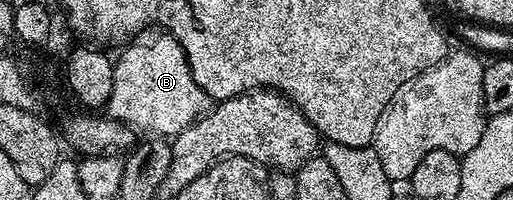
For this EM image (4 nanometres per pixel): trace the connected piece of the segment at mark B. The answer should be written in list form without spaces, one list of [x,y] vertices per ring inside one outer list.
[[[171,35],[160,36],[164,37],[154,38],[149,45],[129,44],[123,50],[125,53],[115,58],[112,94],[106,113],[113,122],[123,123],[133,130],[149,129],[152,132],[149,134],[172,139],[208,112],[210,99],[194,79],[180,44]]]

